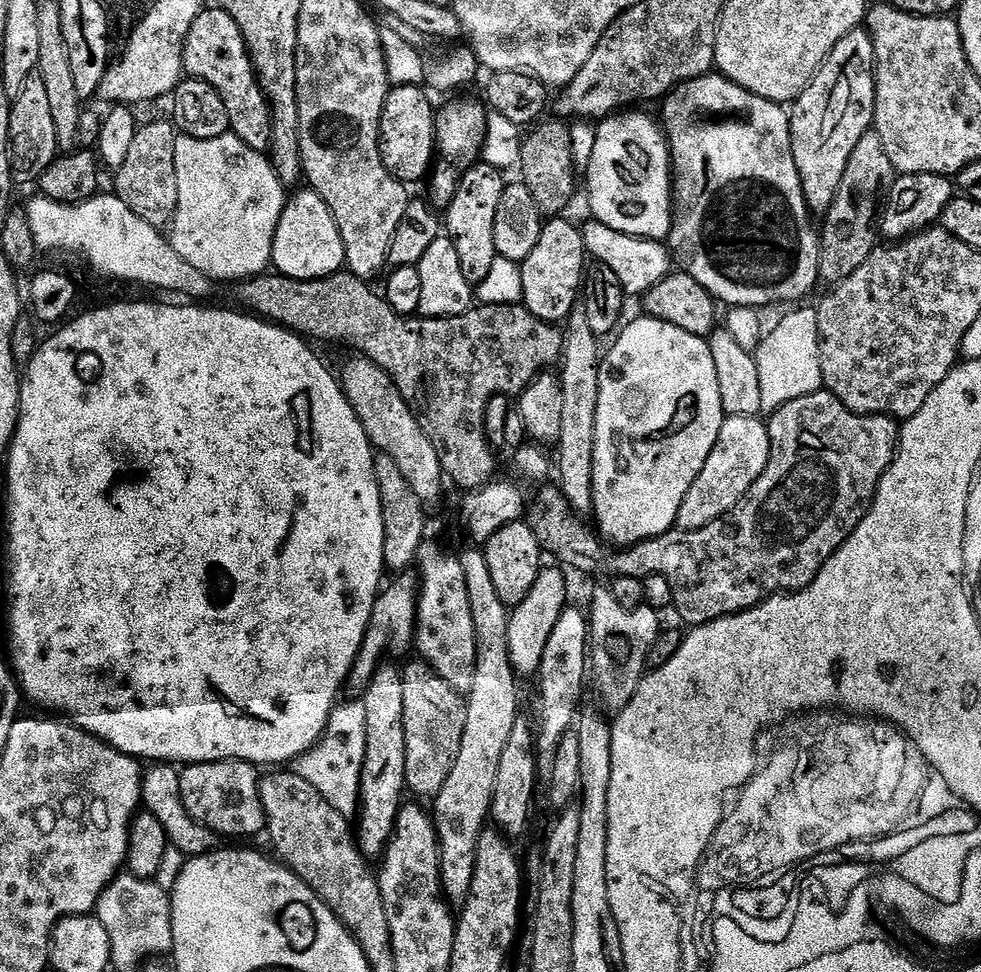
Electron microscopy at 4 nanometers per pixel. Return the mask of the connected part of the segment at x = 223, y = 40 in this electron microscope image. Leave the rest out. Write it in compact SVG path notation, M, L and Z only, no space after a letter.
M205 7L190 28L184 43L184 70L191 79L206 82L220 95L228 111L231 135L246 142L256 152L267 153L271 149L272 108L260 89L260 80L256 77L256 67L252 64L242 30L223 7Z

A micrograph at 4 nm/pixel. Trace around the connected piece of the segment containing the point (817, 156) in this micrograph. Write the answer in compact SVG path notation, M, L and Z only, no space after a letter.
M857 30L846 34L824 59L824 65L805 86L804 93L796 97L791 108L794 162L804 184L806 200L813 209L827 210L838 194L838 186L842 186L842 174L846 174L846 162L850 162L858 138L870 131L876 118L876 51L871 32Z

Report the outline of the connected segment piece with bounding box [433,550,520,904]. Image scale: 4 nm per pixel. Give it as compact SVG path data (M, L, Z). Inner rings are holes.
M483 551L470 552L461 557L466 574L467 590L474 612L475 630L478 634L474 686L468 693L467 720L461 750L455 766L434 798L434 823L440 840L440 874L445 896L451 903L460 904L467 899L473 882L477 842L484 831L486 818L491 815L496 794L498 768L502 753L514 730L518 713L518 677L513 670L509 654L508 606L494 590L493 578Z

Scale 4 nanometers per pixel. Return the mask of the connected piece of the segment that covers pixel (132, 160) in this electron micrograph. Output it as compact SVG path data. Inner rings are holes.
M171 119L152 120L148 125L137 127L134 142L130 142L130 150L122 162L122 166L115 169L116 188L114 194L138 218L150 222L150 226L164 230L172 223L172 215L178 206L178 182L174 170L174 146L178 133L176 125Z

